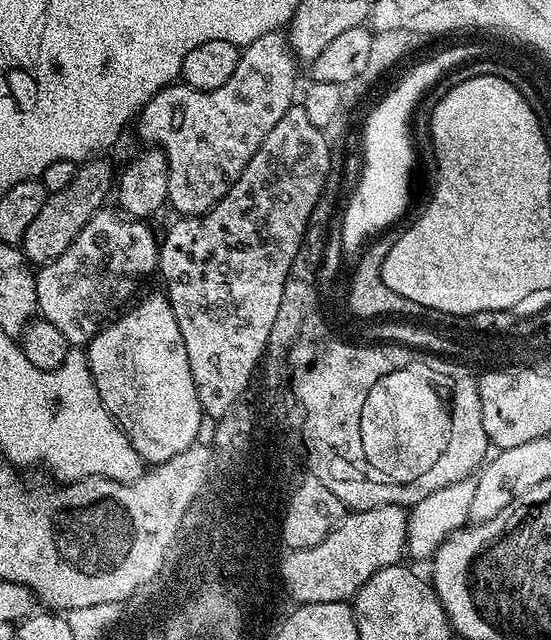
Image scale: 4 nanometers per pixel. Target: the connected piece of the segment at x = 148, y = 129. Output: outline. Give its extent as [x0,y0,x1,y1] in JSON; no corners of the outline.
[137,31,297,217]

